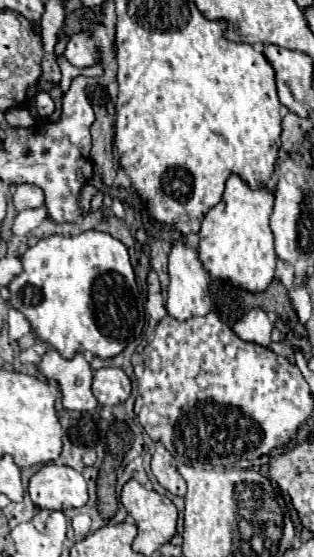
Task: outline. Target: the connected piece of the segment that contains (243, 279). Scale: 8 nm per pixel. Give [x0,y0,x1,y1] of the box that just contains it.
[198,174,276,292]

